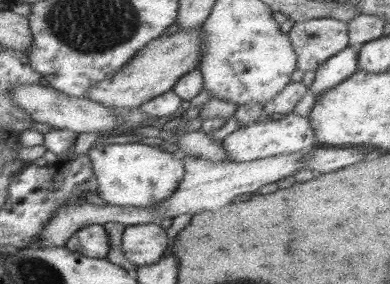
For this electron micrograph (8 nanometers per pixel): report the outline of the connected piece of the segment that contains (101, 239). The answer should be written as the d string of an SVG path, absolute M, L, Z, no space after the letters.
M86 225L82 230L77 230L64 245L73 251L87 257L106 259L109 253L109 236L103 225Z

